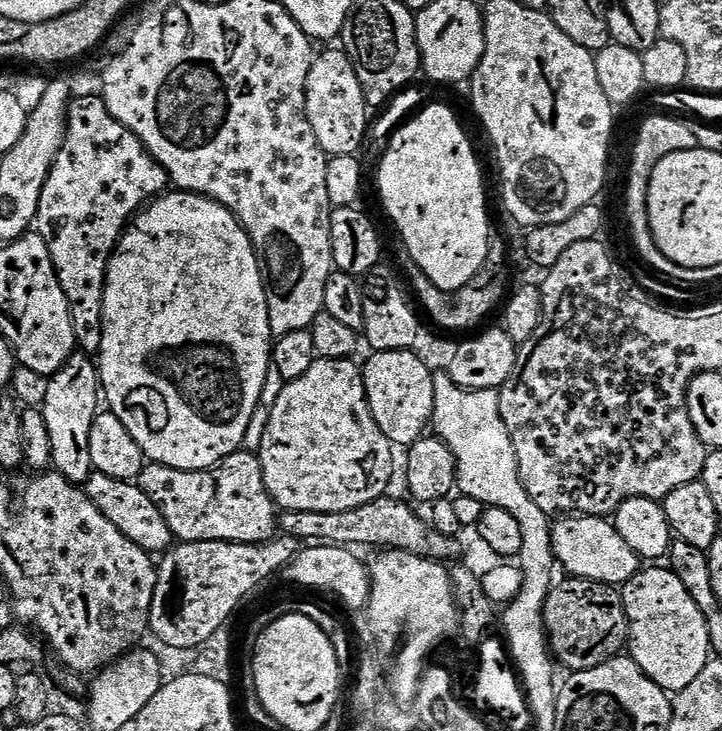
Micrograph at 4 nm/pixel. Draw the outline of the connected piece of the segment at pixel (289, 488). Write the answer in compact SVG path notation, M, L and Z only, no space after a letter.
M314 359L301 377L283 385L285 388L276 396L276 405L271 405L258 455L266 490L277 509L330 514L364 506L366 502L379 500L389 491L394 445L382 430L378 430L378 422L374 422L370 414L361 365L352 363L356 362L351 359Z

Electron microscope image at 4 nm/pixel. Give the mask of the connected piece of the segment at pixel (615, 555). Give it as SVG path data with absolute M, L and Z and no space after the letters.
M568 514L557 519L552 526L552 555L557 565L565 568L569 577L593 580L613 586L622 586L640 571L642 561L630 546L626 546L615 523L602 516Z

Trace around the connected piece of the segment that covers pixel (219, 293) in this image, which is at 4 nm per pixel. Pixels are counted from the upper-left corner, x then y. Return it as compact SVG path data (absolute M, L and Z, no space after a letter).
M172 190L136 213L124 235L120 237L120 243L112 253L111 260L108 261L108 273L104 283L104 325L98 353L98 375L107 407L120 419L122 426L130 430L134 442L138 442L138 446L151 463L164 464L167 468L187 472L203 472L215 464L221 464L230 454L241 451L243 436L246 434L251 415L254 414L255 408L262 404L260 395L268 384L268 372L270 374L273 367L273 343L260 263L246 230L230 209L209 196L200 196L197 192Z

